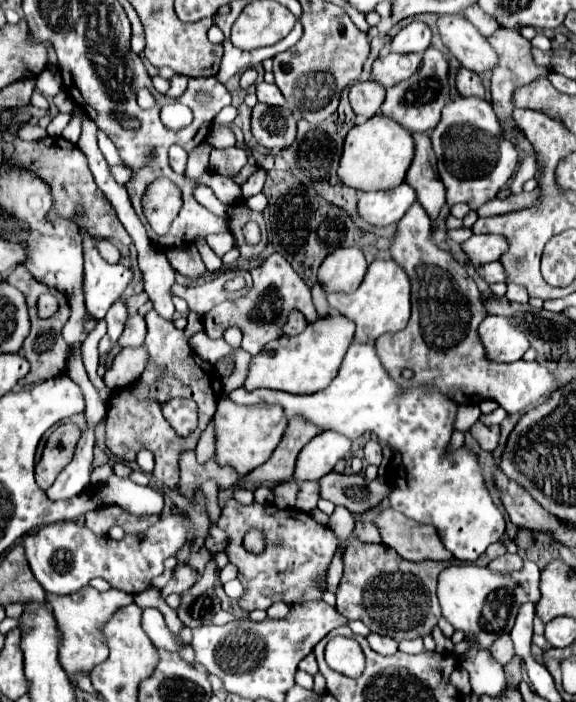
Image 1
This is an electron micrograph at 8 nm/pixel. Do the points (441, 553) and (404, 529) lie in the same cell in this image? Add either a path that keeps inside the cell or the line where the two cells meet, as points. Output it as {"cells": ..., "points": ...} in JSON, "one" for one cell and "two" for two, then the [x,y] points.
{"cells":"one","points":[[421,542]]}

